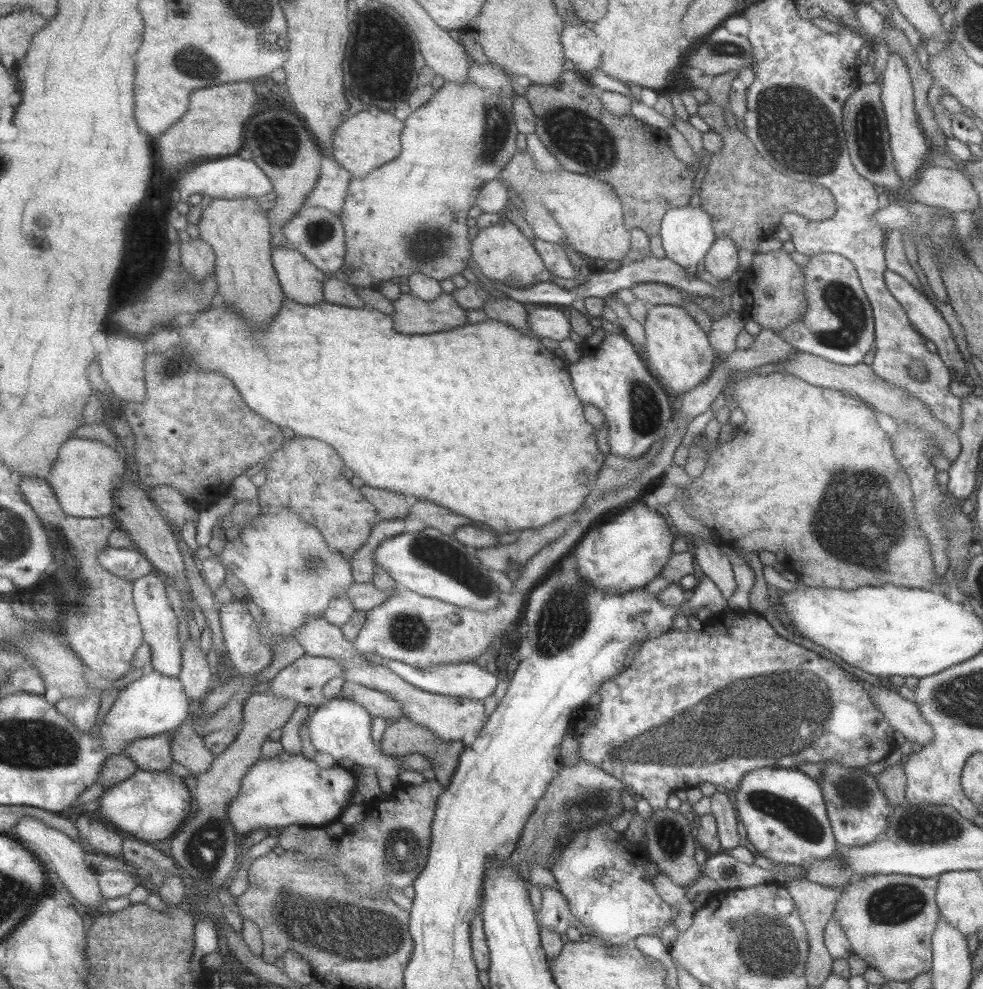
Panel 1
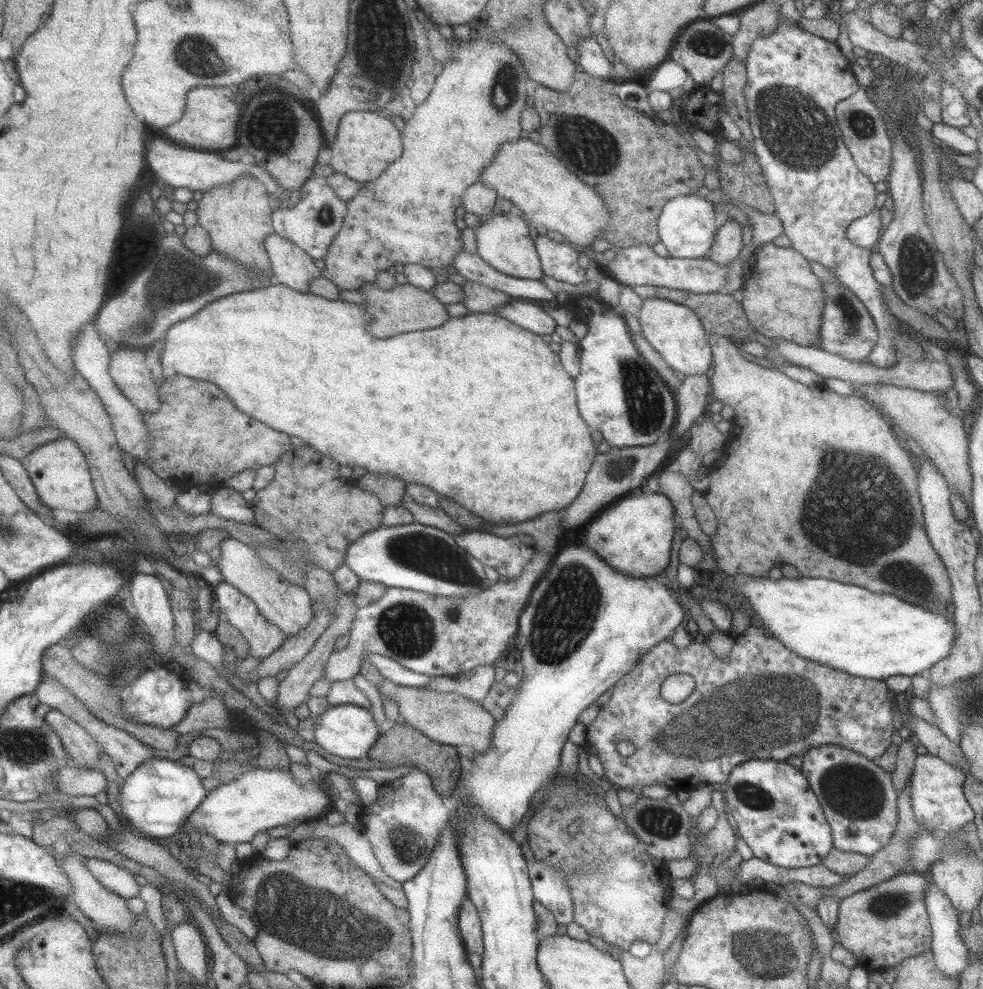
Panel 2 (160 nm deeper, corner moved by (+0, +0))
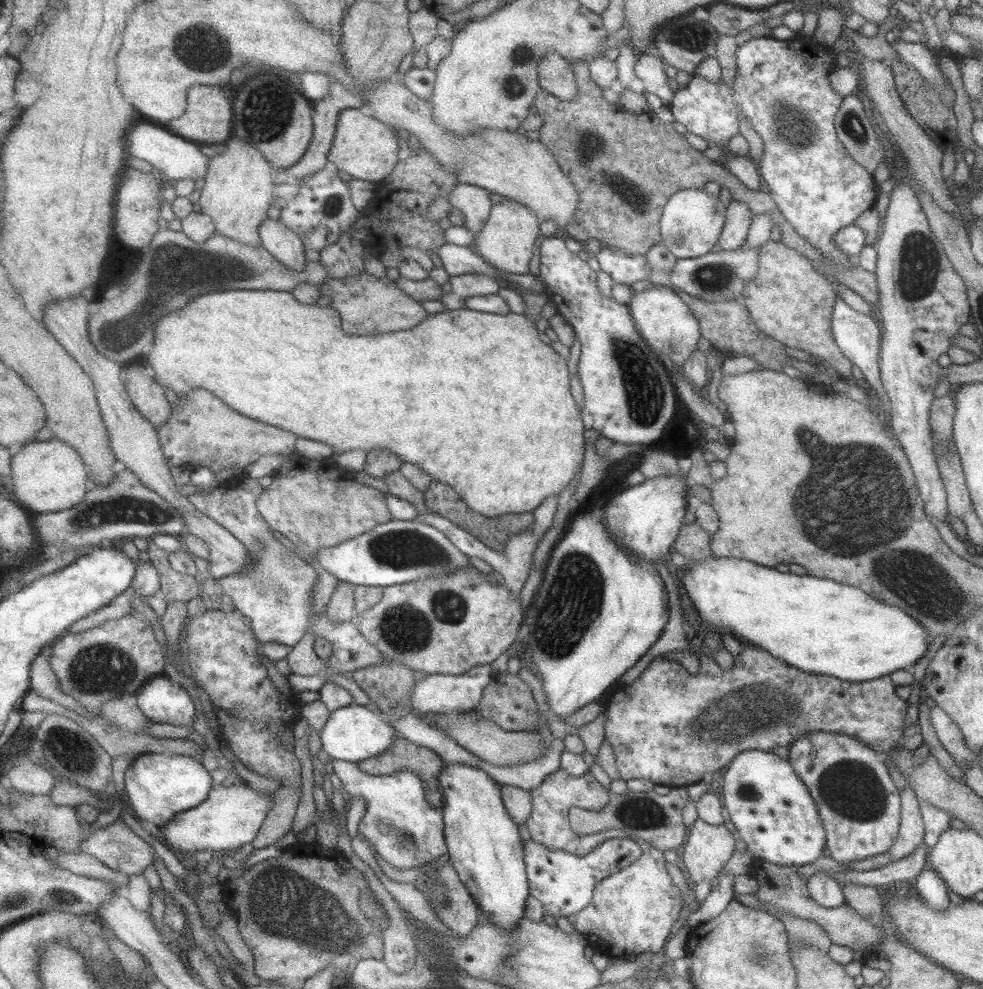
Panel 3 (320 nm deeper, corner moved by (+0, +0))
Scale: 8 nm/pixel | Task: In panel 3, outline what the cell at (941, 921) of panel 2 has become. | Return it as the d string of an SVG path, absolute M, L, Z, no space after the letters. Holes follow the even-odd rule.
M931 868L923 869L914 879L916 893L929 905L940 911L949 903L948 888L943 879Z

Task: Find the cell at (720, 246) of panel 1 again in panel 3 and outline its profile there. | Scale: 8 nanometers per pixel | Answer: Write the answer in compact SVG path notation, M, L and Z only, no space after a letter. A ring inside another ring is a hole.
M732 198L726 207L725 221L717 240L716 249L735 250L744 244L752 215L749 207L743 201Z

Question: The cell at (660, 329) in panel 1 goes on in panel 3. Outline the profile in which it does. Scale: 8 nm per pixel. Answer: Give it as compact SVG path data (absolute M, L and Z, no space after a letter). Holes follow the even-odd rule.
M660 285L650 286L647 290L634 294L628 304L635 328L653 351L666 356L668 361L682 365L694 351L700 336L697 319L673 289Z

